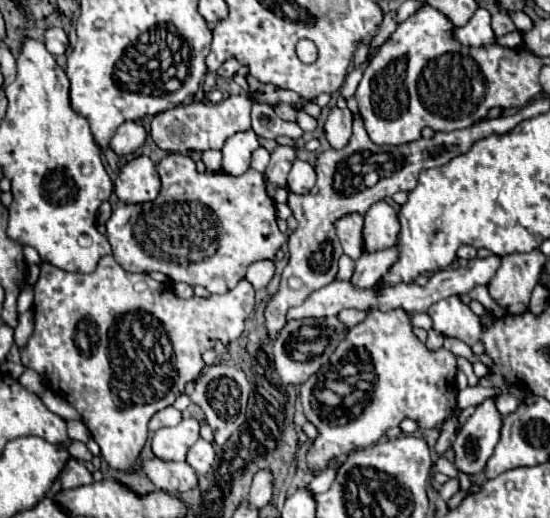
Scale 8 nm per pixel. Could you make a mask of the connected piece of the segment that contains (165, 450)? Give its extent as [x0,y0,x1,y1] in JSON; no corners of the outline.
[152,418,200,460]

